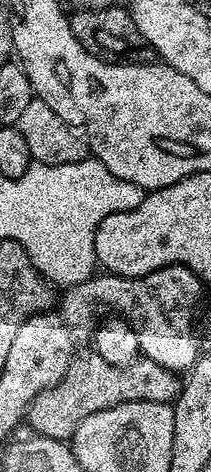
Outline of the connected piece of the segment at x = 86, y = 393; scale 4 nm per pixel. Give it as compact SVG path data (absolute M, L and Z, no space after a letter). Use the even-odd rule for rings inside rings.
M77 355L67 374L52 388L33 398L26 415L26 424L33 428L33 433L68 442L74 430L78 430L78 422L82 422L82 418L90 418L90 414L98 414L98 410L135 400L172 404L180 395L181 377L154 360L141 358L123 368L111 365L101 356L84 355Z

